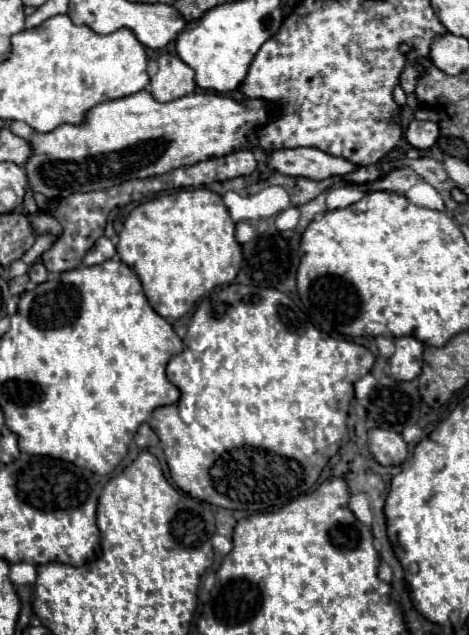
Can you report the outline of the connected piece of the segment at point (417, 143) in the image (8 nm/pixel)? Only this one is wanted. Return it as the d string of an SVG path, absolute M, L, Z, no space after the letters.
M412 120L408 130L406 130L406 140L414 146L414 148L430 148L438 142L438 124L436 122L420 122L420 120Z

